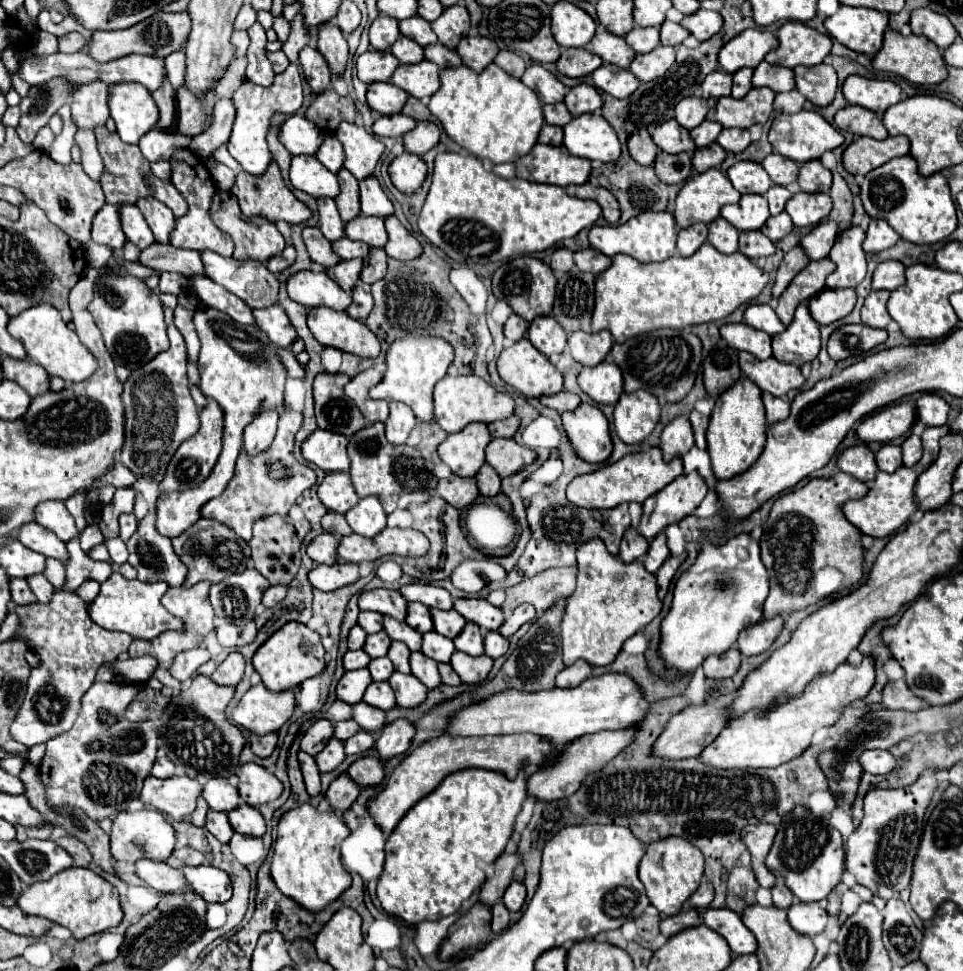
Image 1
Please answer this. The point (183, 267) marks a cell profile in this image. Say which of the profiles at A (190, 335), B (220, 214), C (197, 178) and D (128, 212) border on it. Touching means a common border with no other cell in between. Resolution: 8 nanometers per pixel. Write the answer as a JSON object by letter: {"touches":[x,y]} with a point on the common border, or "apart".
{"A":"apart","B":"apart","C":{"touches":[185,249]},"D":{"touches":[148,247]}}

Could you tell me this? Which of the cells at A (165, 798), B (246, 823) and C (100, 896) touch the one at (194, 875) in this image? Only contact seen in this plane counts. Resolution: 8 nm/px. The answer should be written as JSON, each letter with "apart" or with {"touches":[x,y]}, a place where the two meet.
{"A":"apart","B":"apart","C":"apart"}

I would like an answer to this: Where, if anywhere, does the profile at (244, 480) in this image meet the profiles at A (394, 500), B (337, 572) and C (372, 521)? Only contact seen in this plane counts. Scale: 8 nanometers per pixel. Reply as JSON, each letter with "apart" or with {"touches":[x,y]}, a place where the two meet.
{"A":"apart","B":"apart","C":"apart"}

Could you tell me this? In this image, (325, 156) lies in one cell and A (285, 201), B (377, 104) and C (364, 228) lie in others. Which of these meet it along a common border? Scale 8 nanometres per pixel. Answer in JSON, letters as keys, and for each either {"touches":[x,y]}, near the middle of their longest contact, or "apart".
{"A":"apart","B":"apart","C":"apart"}

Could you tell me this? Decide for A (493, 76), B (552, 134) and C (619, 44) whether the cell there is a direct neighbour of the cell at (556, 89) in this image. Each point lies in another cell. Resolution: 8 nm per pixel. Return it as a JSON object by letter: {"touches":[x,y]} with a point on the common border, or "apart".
{"A":{"touches":[533,90]},"B":"apart","C":"apart"}

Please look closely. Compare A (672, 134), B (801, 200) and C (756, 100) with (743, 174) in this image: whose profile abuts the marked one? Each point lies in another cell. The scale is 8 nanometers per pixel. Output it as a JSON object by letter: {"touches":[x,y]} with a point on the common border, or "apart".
{"A":"apart","B":"apart","C":"apart"}

